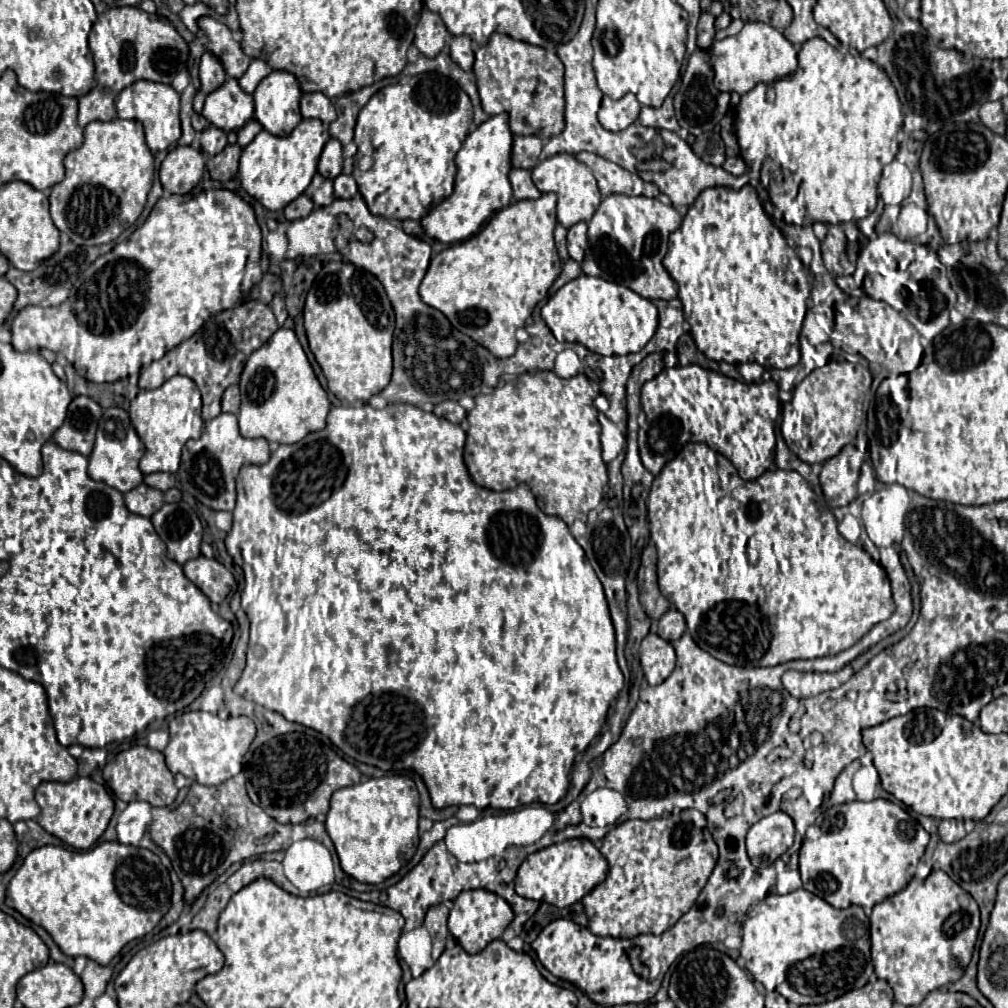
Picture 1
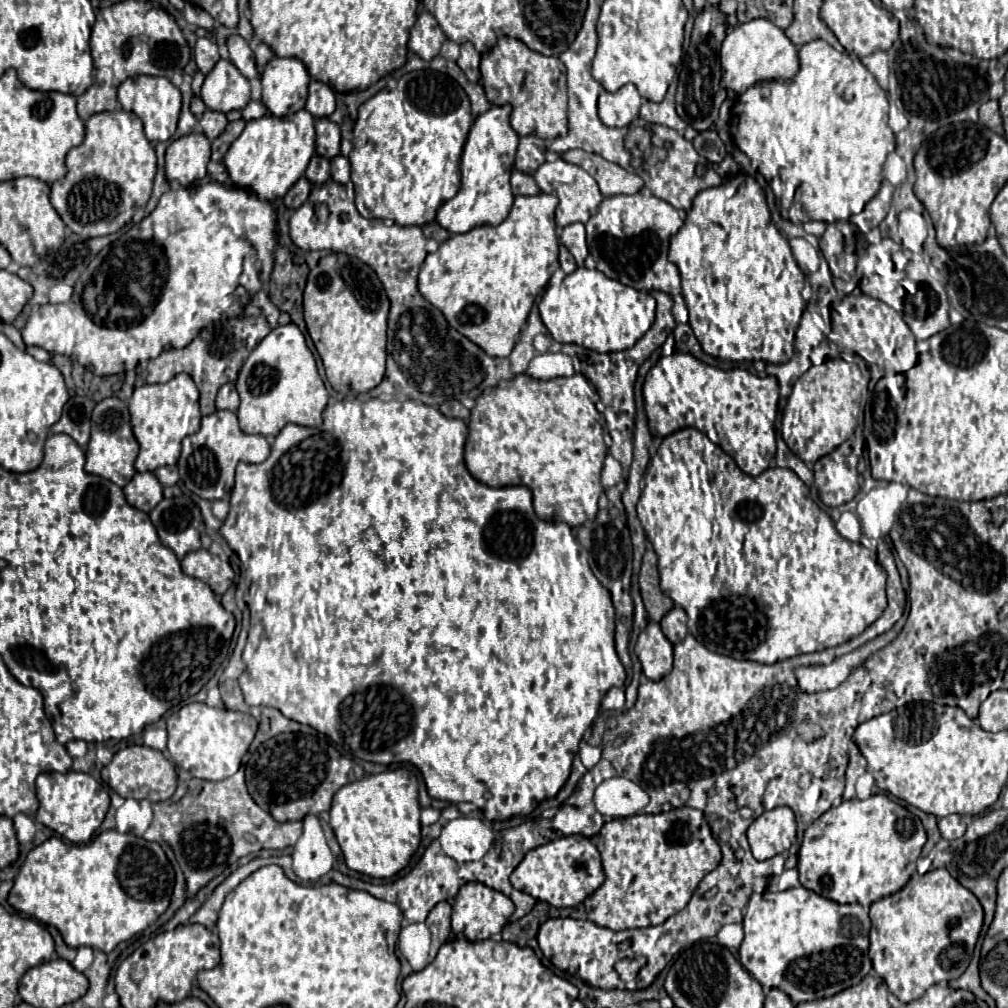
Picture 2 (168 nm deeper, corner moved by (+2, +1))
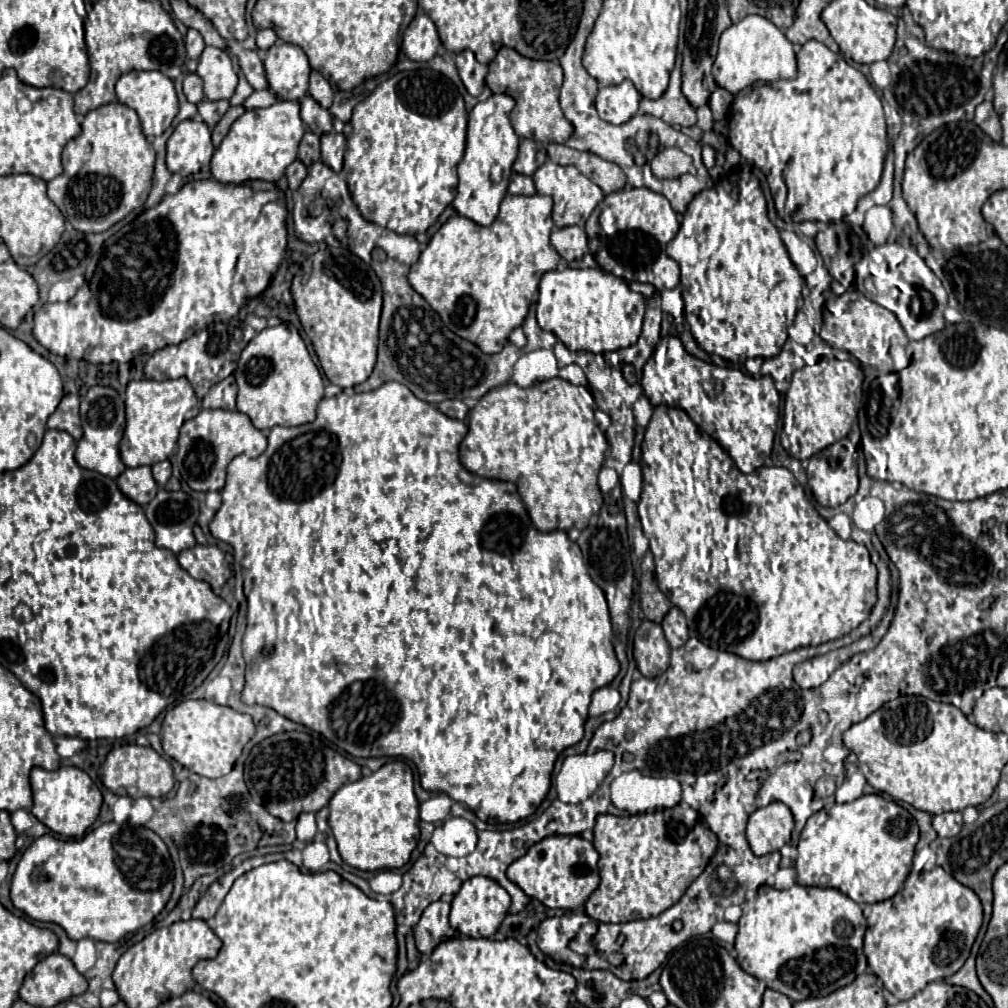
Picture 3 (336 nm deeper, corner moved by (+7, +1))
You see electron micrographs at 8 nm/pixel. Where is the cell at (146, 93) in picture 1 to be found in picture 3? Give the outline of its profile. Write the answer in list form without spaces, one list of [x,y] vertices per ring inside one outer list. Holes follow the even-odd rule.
[[[130,71],[124,73],[116,83],[116,97],[120,103],[134,109],[142,121],[144,135],[158,137],[162,135],[170,125],[172,119],[178,115],[178,97],[172,79],[168,79],[160,71]]]

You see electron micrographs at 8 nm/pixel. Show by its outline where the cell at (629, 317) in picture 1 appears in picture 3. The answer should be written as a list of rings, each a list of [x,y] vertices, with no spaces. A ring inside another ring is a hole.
[[[562,267],[542,275],[538,287],[538,325],[554,333],[570,351],[602,353],[634,345],[640,337],[646,299],[630,291],[624,279],[602,269]]]

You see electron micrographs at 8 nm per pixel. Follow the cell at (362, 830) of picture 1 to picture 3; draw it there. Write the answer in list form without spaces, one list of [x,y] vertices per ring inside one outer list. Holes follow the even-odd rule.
[[[390,761],[382,765],[378,771],[374,771],[368,777],[362,777],[360,781],[342,785],[334,797],[328,803],[330,817],[328,825],[332,827],[334,839],[338,843],[338,851],[342,859],[356,869],[362,871],[380,871],[380,869],[398,869],[408,863],[410,853],[418,845],[420,829],[418,829],[418,799],[414,795],[414,783],[412,783],[412,769],[404,761]]]

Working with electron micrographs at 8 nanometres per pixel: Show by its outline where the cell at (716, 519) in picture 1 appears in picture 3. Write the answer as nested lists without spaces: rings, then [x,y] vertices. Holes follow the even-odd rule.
[[[668,405],[654,407],[652,419],[644,433],[640,463],[642,463],[644,487],[642,487],[642,497],[638,503],[638,513],[640,513],[644,535],[650,539],[650,551],[654,555],[654,563],[656,563],[656,579],[658,579],[662,593],[666,593],[666,597],[672,601],[672,605],[676,605],[686,615],[688,629],[690,629],[692,637],[698,637],[708,647],[730,651],[734,655],[750,659],[750,661],[766,661],[766,659],[778,657],[782,653],[794,651],[798,647],[820,645],[820,643],[844,637],[846,633],[856,629],[870,615],[870,611],[876,603],[876,575],[878,573],[876,573],[874,563],[870,561],[868,549],[852,539],[848,539],[848,541],[840,539],[830,529],[826,519],[820,517],[820,513],[814,509],[814,505],[808,503],[804,489],[800,487],[800,483],[794,479],[794,475],[788,469],[763,466],[750,475],[744,475],[742,471],[738,471],[734,467],[730,455],[712,437],[702,433],[702,429],[698,429],[698,425],[694,425],[694,421],[690,421],[690,417],[684,409],[674,409]]]

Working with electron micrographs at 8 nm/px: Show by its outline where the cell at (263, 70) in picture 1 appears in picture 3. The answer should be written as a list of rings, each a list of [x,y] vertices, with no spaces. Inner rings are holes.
[[[260,29],[258,31],[258,37],[256,37],[256,43],[262,51],[266,51],[268,47],[272,47],[274,43],[278,41],[278,35],[274,33],[274,29]]]

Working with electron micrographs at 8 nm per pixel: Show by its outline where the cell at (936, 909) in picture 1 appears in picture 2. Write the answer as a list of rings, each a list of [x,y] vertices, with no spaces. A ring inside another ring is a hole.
[[[947,869],[913,875],[909,883],[870,906],[869,957],[873,969],[901,1001],[919,999],[931,985],[951,981],[967,969],[983,925],[983,909],[977,897],[965,889]]]

